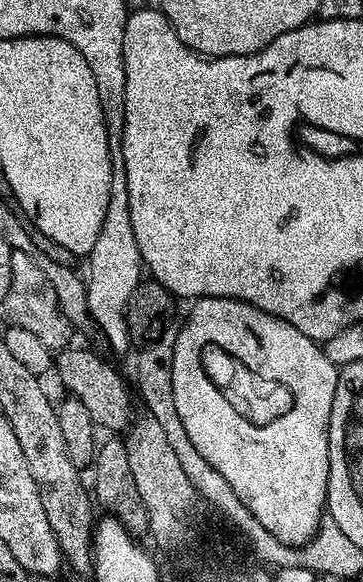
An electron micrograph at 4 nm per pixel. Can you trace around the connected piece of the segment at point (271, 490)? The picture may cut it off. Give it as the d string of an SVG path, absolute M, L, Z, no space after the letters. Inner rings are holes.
M199 298L191 306L194 307L191 308L190 315L186 318L186 323L179 330L176 330L176 345L172 352L172 400L176 400L176 408L180 412L180 424L184 424L184 432L188 434L188 440L192 440L192 445L196 448L196 452L200 452L200 456L204 456L204 460L208 460L208 464L212 464L212 468L216 468L216 472L220 472L220 476L224 476L224 480L228 480L228 484L232 484L232 492L236 492L236 496L240 496L240 500L248 508L248 512L252 512L252 516L256 516L256 520L260 520L260 524L264 524L264 528L268 528L268 532L272 532L272 536L276 536L276 540L280 540L286 546L304 546L318 533L318 527L322 525L324 511L326 510L328 432L330 431L330 417L332 416L331 401L334 398L336 384L338 383L338 370L334 368L330 370L331 355L329 353L326 353L327 355L322 354L321 348L318 347L321 345L316 344L315 339L307 338L305 330L292 328L290 322L277 321L259 306L248 304L240 298ZM204 346L223 347L236 360L243 362L249 370L257 372L264 380L272 380L280 386L289 386L292 395L290 409L284 412L284 416L280 416L263 426L258 426L255 422L251 422L231 399L222 395L221 390L215 386L213 380L204 372L204 366L202 365L202 348Z

